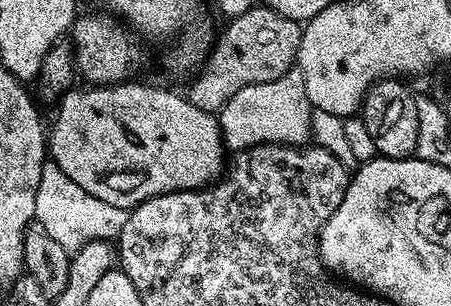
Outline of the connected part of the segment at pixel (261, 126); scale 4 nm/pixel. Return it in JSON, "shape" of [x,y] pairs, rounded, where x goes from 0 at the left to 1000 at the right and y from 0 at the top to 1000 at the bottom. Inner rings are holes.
{"shape":[[[654,212],[614,261],[557,275],[523,301],[483,373],[488,435],[499,477],[523,500],[590,471],[665,480],[690,451],[692,363],[692,340],[678,310],[676,248],[663,216]]]}

